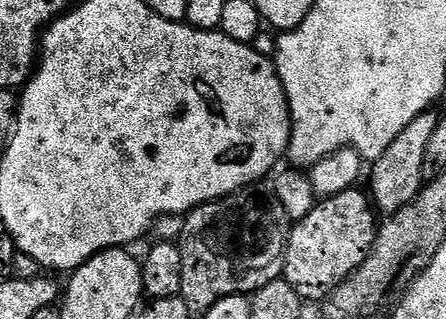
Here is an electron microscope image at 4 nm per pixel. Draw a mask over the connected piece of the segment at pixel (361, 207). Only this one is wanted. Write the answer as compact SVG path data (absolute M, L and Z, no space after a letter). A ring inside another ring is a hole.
M355 187L343 190L343 194L324 197L320 202L314 203L307 218L296 221L290 227L289 241L285 247L283 278L299 293L302 301L324 301L325 297L330 296L365 261L365 253L371 250L378 227L379 220L368 191Z

